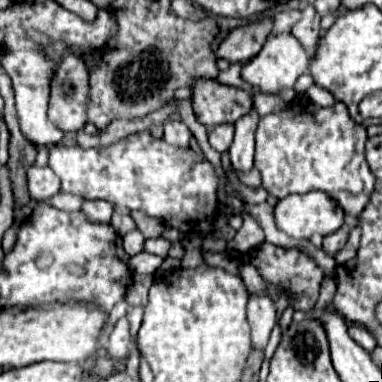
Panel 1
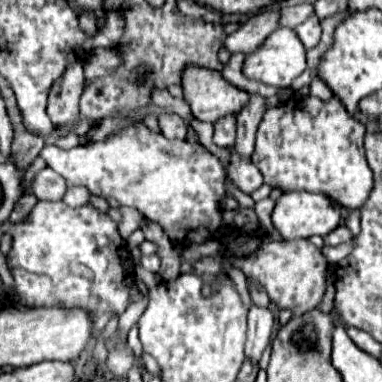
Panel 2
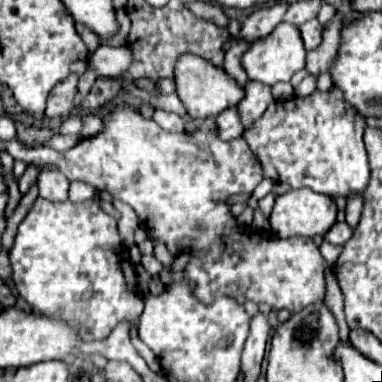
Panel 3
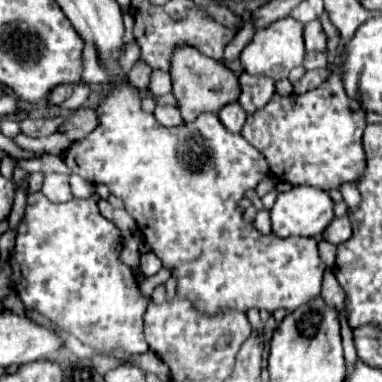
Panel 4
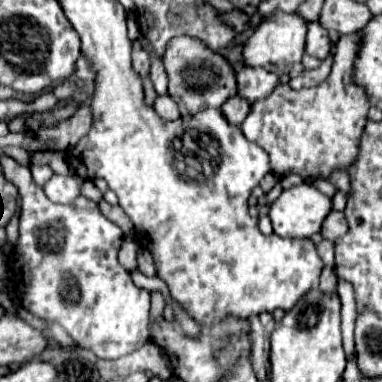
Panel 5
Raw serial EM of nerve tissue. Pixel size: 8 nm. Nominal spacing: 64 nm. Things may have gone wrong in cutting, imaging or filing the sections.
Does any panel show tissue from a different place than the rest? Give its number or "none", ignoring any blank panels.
none

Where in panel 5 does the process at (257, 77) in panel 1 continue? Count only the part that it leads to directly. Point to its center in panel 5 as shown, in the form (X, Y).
(279, 43)

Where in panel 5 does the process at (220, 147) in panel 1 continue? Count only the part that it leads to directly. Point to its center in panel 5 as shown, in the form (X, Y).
(235, 110)

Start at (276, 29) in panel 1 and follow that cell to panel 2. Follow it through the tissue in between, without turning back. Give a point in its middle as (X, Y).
(290, 18)

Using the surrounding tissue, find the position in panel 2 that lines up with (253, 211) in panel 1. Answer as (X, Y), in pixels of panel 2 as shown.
(253, 211)

